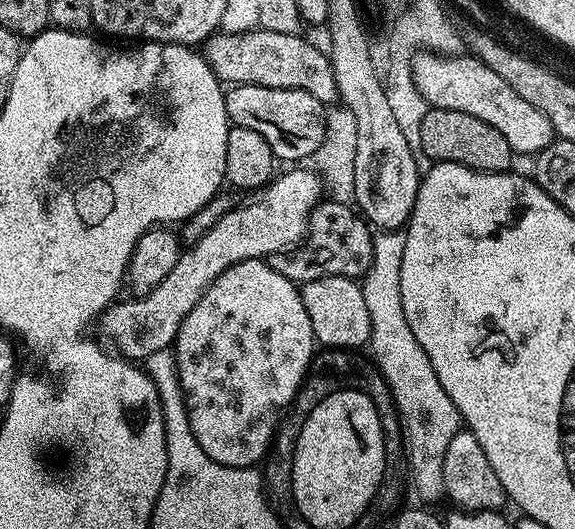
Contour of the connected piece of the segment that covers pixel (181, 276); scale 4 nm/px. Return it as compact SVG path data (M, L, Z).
M313 169L309 171L285 170L289 171L283 172L282 175L280 172L260 194L253 197L258 197L258 199L253 199L250 203L243 204L242 207L234 206L206 235L188 244L182 250L179 261L175 261L175 269L171 269L171 273L167 273L167 277L163 277L163 281L159 281L156 287L146 290L142 299L129 299L126 303L114 301L109 304L106 311L99 317L99 324L101 323L102 333L113 342L112 350L118 356L130 361L143 361L151 357L151 353L159 353L159 349L172 348L173 342L177 340L179 325L183 323L187 313L195 309L195 301L203 297L203 293L213 284L215 277L219 277L219 273L231 269L231 265L239 265L239 261L268 260L270 255L288 252L296 248L293 246L304 235L306 238L310 230L309 216L313 214L314 209L323 199L323 182L317 171Z

